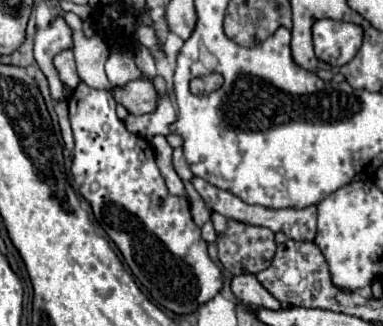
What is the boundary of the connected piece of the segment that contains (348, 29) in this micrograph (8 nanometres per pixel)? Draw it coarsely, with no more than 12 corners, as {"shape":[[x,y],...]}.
{"shape":[[317,21],[313,45],[321,61],[341,67],[361,47],[363,29]]}

